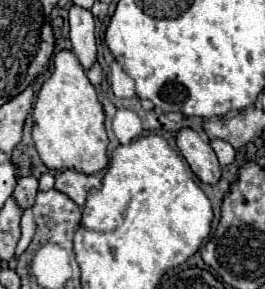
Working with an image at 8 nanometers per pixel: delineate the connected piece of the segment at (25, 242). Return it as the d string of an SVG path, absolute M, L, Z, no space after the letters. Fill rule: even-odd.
M24 209L22 211L22 221L20 221L20 227L22 227L22 237L18 241L18 247L16 247L16 257L20 257L26 247L30 245L32 237L34 237L34 219L32 219L32 209Z

